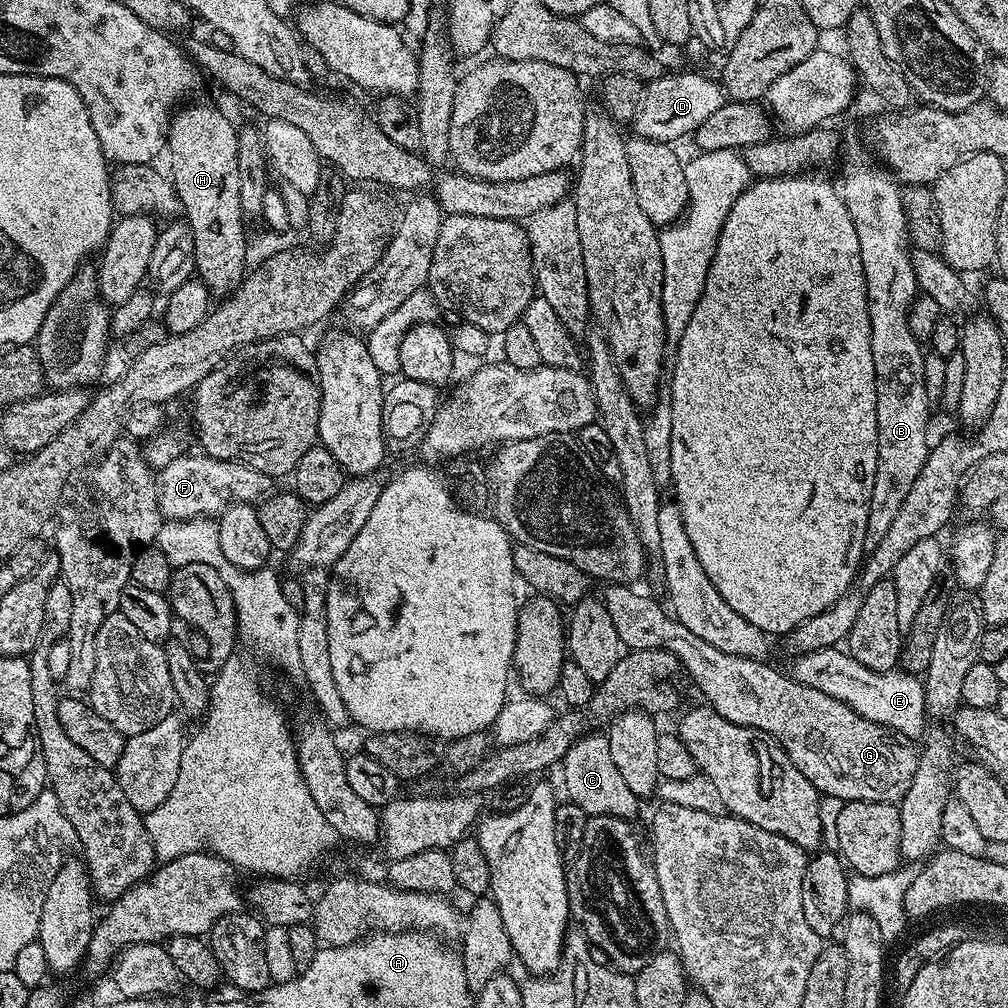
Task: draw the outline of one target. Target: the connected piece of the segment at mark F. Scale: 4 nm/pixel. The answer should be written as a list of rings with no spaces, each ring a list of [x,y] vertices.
[[[203,454],[192,455],[174,458],[165,468],[159,469],[156,476],[156,497],[160,515],[165,521],[196,517],[216,518],[233,502],[252,502],[273,491],[273,477],[260,474],[256,481],[252,481],[254,469],[248,464],[241,464],[238,460],[219,460]]]

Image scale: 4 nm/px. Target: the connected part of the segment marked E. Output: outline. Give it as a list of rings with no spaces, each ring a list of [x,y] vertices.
[[[839,647],[806,652],[793,660],[796,661],[790,668],[790,674],[798,682],[846,702],[846,706],[854,709],[859,716],[901,732],[903,736],[919,738],[925,735],[924,680],[919,675],[903,670],[875,672]]]

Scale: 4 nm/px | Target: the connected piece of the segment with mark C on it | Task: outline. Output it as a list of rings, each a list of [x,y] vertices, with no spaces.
[[[585,734],[570,746],[562,761],[564,768],[564,788],[568,791],[567,799],[576,804],[589,816],[623,816],[635,817],[641,801],[626,786],[614,758],[610,758],[610,742],[604,734]]]

